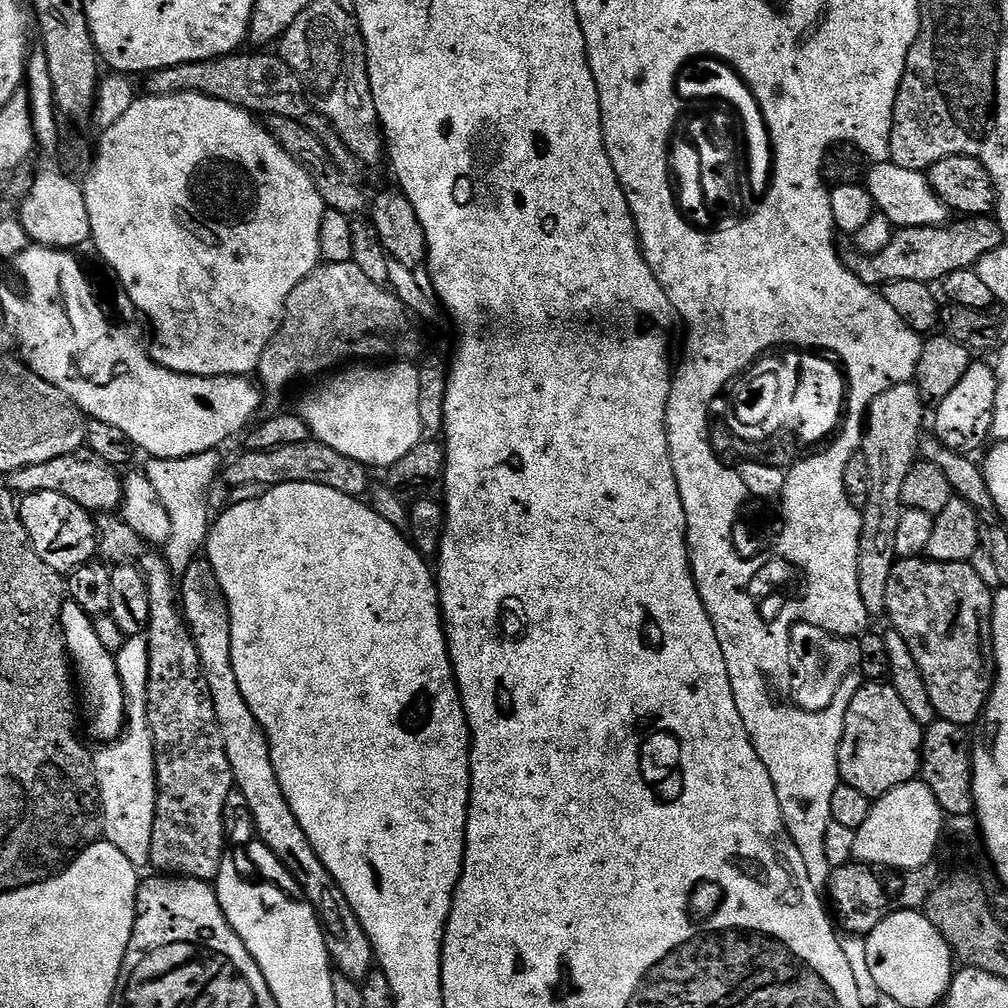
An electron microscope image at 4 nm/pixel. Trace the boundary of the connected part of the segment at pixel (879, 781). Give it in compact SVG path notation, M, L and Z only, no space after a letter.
M861 683L846 710L846 722L838 754L840 779L843 783L854 786L854 790L867 796L873 798L884 796L890 790L919 777L920 747L923 741L924 728L916 721L914 714L910 714L910 710L906 710L902 698L898 698L898 690L894 690L891 683Z

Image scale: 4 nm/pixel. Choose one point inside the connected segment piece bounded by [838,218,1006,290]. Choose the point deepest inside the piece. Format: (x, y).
(915, 254)

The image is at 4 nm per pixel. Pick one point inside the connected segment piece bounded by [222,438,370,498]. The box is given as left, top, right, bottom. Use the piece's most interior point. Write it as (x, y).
(312, 461)

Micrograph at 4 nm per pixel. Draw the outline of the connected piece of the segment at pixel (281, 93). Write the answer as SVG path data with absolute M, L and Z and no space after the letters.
M233 54L221 56L218 60L203 60L193 64L179 64L173 68L160 68L147 77L147 91L154 96L173 96L175 92L197 92L215 100L230 102L253 114L264 112L265 117L281 116L303 120L304 125L320 139L322 146L326 146L334 166L338 166L348 180L355 181L356 175L362 171L360 159L349 150L346 142L342 142L342 138L333 130L332 125L314 111L304 83L296 76L296 71L276 54L244 55Z

